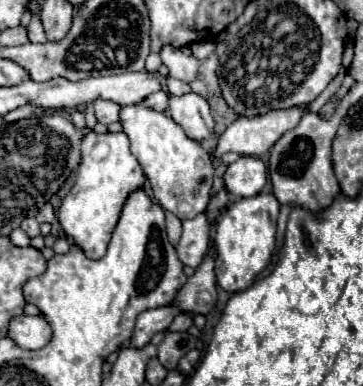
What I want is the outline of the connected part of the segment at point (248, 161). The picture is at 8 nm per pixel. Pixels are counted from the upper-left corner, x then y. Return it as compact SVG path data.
M239 157L227 167L223 179L231 197L253 197L267 181L267 167L257 157Z

